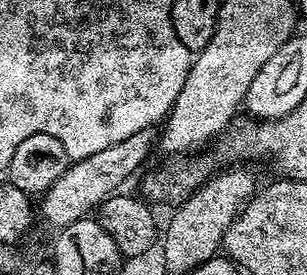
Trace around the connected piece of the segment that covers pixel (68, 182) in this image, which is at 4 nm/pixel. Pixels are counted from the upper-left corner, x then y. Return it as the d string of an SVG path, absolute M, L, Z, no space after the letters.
M155 128L139 129L134 131L134 135L130 135L130 139L122 139L122 143L114 143L114 147L106 147L102 151L97 151L95 155L86 155L86 159L74 161L69 164L68 169L62 175L62 179L58 179L58 183L54 183L54 187L50 187L42 195L41 203L38 205L38 213L45 217L50 224L53 225L53 230L59 231L65 229L70 223L81 221L83 217L89 216L93 211L99 210L102 202L107 197L111 197L113 193L121 190L124 184L135 175L136 169L143 170L145 168L144 160L148 157L148 152L151 151L152 145L157 144L158 133Z

